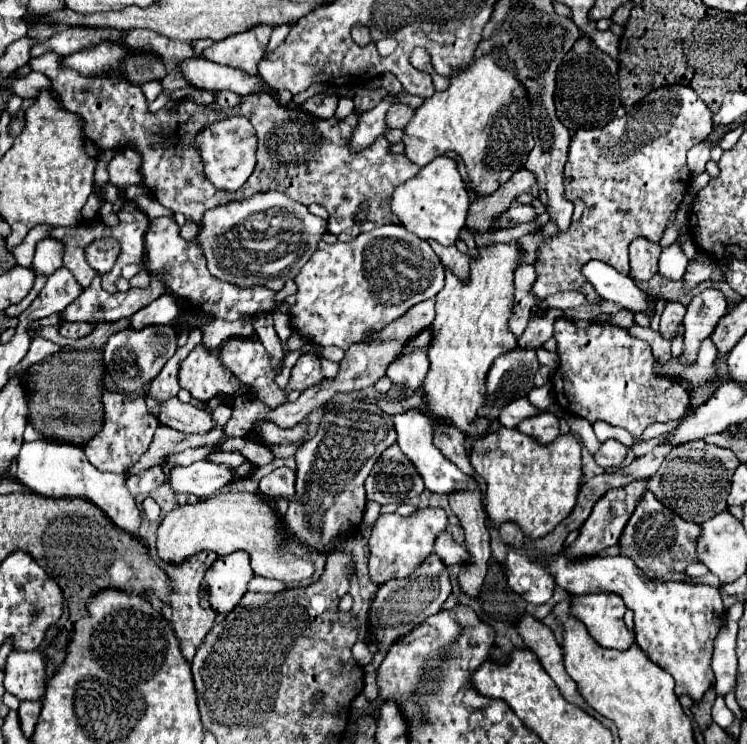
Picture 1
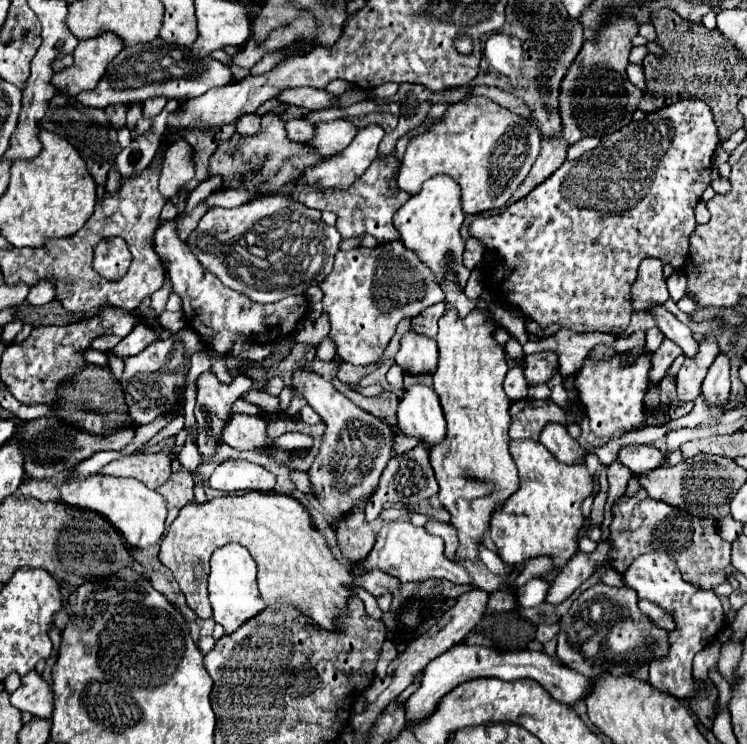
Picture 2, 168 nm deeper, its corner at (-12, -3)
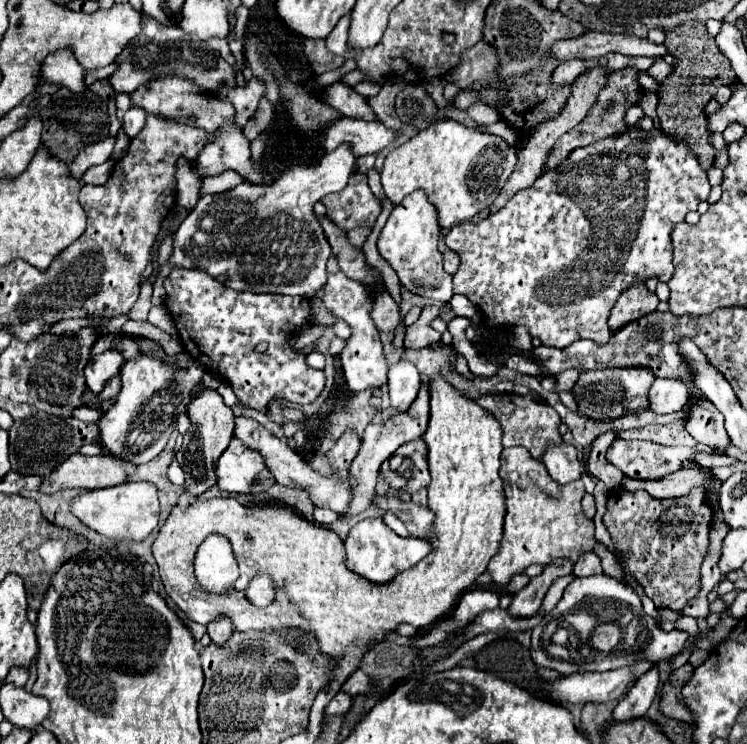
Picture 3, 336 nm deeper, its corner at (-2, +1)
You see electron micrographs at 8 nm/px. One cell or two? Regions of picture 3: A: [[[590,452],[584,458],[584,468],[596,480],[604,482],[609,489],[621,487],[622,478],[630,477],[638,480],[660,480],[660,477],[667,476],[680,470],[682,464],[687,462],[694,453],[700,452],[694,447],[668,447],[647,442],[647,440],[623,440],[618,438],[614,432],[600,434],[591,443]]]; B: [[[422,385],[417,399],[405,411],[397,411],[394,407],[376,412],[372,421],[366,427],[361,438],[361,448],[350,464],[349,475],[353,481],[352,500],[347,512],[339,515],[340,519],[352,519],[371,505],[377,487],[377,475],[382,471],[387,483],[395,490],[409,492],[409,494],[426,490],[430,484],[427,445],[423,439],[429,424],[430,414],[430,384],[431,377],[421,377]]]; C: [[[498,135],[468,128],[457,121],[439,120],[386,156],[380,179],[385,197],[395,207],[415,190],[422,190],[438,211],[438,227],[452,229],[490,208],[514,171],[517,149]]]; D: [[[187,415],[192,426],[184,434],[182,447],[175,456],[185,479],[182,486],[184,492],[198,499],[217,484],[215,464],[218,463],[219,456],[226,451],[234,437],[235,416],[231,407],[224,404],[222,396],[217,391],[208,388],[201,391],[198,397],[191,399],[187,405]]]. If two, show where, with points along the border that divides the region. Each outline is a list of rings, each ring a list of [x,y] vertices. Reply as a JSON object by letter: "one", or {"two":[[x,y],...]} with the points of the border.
{"A":{"two":[[617,437],[607,447],[605,458],[624,476]]},"B":{"two":[[422,437],[420,436],[402,443],[380,465],[381,470]]},"C":"one","D":"one"}

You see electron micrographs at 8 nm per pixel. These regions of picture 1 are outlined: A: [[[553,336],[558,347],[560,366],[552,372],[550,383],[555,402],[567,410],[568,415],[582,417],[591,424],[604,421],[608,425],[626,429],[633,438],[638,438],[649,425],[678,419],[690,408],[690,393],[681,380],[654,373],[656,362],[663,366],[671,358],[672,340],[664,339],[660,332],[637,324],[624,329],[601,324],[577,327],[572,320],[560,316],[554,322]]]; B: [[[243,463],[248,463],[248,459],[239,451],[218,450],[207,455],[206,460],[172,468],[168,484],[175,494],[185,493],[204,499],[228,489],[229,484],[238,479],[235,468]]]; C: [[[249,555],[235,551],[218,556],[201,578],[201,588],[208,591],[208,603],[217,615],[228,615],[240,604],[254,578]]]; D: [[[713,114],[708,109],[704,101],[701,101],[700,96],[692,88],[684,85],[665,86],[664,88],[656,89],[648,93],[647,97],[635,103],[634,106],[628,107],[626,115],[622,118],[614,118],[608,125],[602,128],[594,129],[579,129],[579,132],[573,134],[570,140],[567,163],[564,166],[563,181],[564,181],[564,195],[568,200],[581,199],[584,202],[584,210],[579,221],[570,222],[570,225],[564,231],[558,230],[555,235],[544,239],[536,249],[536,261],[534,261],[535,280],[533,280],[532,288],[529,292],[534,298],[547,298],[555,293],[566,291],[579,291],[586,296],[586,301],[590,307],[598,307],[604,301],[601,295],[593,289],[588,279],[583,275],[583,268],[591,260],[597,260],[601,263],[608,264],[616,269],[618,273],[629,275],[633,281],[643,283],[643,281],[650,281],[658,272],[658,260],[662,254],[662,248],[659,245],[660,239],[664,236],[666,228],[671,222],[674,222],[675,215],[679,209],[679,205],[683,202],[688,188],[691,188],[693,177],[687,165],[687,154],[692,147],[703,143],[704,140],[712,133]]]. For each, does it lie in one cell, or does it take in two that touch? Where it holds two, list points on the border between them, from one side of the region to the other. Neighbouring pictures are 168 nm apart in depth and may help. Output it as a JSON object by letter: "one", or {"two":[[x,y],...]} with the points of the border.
{"A":{"two":[[626,328],[632,336],[642,339],[649,346],[652,356],[657,361]]},"B":{"two":[[206,460],[217,461],[234,468]]},"C":"one","D":{"two":[[658,243],[638,237],[628,246],[629,274]]}}

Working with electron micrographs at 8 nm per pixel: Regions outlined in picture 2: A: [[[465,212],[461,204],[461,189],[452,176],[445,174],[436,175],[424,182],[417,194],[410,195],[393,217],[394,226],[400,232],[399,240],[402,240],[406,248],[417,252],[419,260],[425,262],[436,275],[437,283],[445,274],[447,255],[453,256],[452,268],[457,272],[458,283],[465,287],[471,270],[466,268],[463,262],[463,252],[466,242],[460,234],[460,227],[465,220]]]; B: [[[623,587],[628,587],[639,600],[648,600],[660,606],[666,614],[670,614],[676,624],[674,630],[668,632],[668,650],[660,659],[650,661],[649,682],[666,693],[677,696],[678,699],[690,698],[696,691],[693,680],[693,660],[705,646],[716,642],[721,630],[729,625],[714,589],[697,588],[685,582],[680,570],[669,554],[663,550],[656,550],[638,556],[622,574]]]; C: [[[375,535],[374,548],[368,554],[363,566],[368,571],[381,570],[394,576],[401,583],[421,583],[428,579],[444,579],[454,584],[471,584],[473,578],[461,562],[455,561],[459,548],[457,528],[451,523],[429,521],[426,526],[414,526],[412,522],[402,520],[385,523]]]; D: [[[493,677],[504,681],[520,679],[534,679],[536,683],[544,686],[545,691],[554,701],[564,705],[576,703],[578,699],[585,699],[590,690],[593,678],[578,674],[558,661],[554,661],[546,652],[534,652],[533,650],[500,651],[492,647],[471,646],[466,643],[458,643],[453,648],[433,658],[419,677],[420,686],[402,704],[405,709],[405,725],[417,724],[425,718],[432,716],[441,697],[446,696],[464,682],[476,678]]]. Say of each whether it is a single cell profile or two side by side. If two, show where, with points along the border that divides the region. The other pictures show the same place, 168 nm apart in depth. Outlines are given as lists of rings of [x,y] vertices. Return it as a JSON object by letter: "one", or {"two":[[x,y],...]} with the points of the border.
{"A":"one","B":"one","C":{"two":[[425,526],[430,533],[437,535],[441,539],[444,543],[444,554],[454,561]]},"D":"one"}

